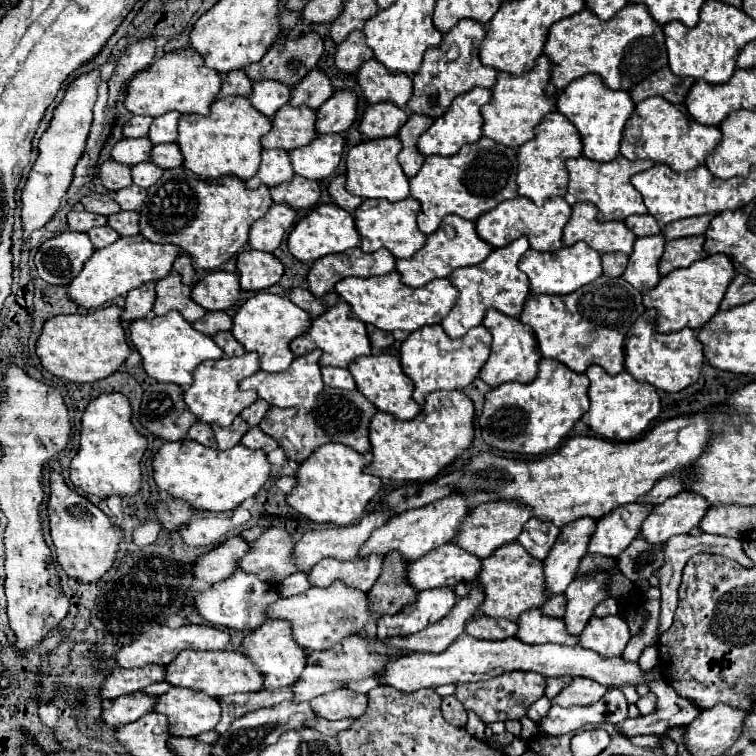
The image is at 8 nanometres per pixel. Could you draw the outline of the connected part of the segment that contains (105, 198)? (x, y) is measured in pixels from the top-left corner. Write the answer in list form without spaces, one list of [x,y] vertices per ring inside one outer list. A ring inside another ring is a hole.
[[[90,194],[90,196],[84,196],[80,202],[88,212],[96,212],[102,216],[110,216],[110,214],[120,212],[118,202],[110,194]]]

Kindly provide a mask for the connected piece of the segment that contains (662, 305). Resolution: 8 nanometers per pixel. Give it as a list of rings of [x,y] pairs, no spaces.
[[[726,254],[708,256],[704,260],[694,262],[688,268],[678,268],[666,276],[662,276],[660,286],[652,288],[644,294],[644,306],[656,308],[656,330],[660,332],[678,332],[682,328],[700,328],[718,312],[718,304],[722,302],[726,288],[736,276],[736,268]]]

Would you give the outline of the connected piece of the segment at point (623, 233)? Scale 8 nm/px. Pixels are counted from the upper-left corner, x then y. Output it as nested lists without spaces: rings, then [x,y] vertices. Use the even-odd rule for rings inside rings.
[[[574,202],[572,216],[564,226],[564,244],[572,246],[576,242],[586,242],[600,254],[624,252],[630,254],[636,236],[628,230],[624,222],[602,222],[598,220],[596,206],[588,202]]]

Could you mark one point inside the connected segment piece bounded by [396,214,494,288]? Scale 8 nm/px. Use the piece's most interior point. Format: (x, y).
(456, 244)

